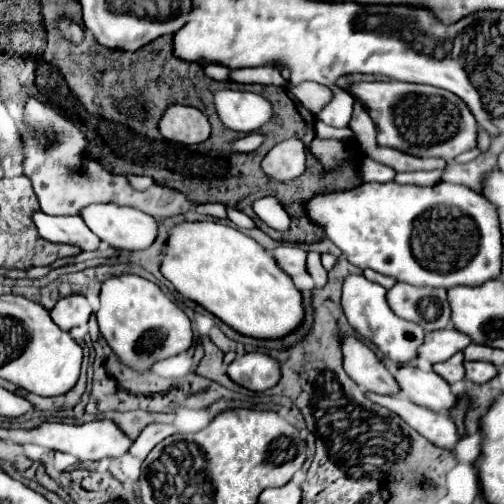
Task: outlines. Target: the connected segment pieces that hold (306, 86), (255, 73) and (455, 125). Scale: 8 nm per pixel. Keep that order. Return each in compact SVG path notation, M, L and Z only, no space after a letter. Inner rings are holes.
M304 81L298 85L290 85L286 83L286 89L293 95L314 117L318 117L318 113L332 101L332 89L314 83L314 81Z
M254 67L254 69L230 69L230 79L236 83L260 83L260 85L284 85L276 67Z
M372 81L372 83L356 83L350 91L364 103L368 109L376 129L378 129L378 145L394 147L398 151L416 155L416 157L444 157L452 161L456 155L470 151L476 147L478 139L478 123L466 103L450 95L446 89L432 87L432 85L416 85L416 83L402 83L402 81Z

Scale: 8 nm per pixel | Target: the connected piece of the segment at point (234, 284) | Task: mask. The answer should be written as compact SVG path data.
M216 221L176 225L168 237L168 251L162 263L162 275L178 289L178 293L200 303L204 309L214 313L218 319L222 319L226 325L242 335L254 339L282 339L304 323L302 293L292 283L292 277L280 269L270 251L266 251L252 237L230 225L222 225Z

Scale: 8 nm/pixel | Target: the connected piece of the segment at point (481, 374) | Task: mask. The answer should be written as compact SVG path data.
M466 361L464 367L466 367L466 377L474 383L486 383L498 373L492 363L484 363L484 361Z

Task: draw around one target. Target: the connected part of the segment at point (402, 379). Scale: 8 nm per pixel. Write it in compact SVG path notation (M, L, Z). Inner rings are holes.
M404 365L396 371L396 381L404 397L432 411L448 411L458 403L458 397L450 391L450 385L434 371Z

